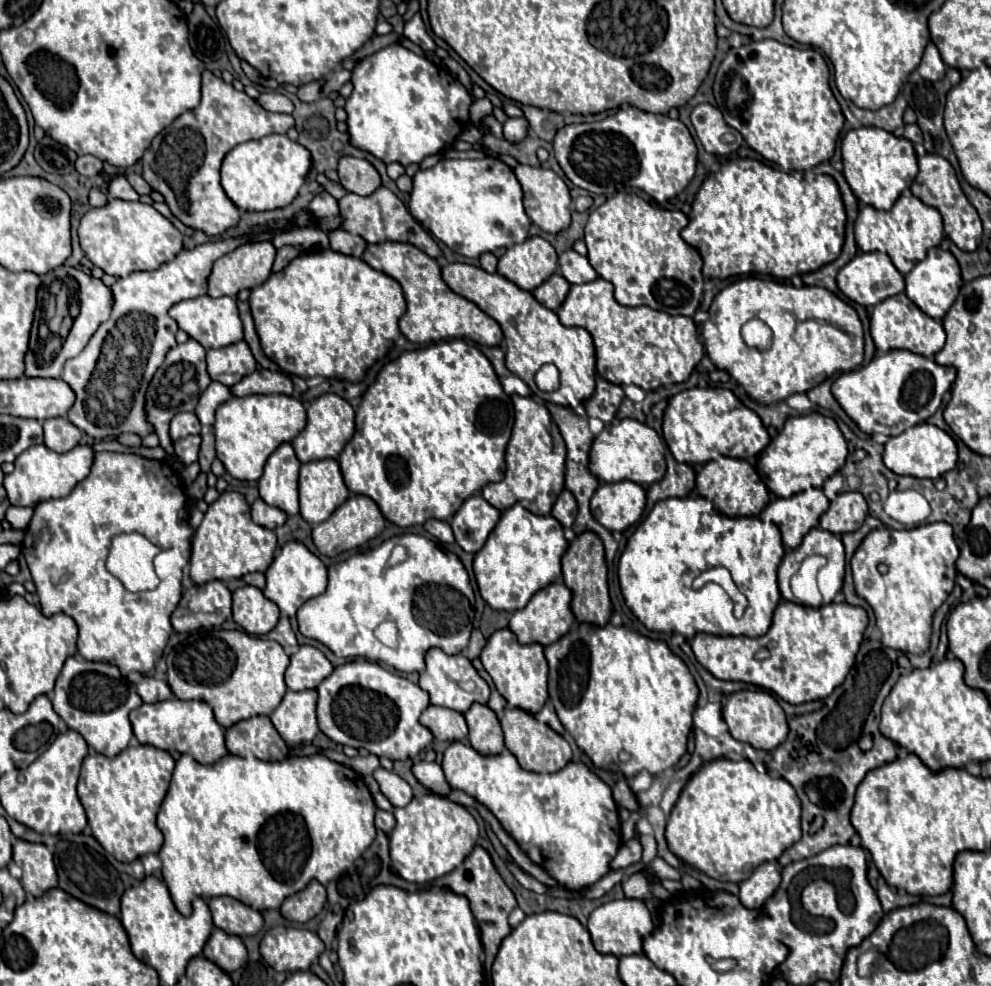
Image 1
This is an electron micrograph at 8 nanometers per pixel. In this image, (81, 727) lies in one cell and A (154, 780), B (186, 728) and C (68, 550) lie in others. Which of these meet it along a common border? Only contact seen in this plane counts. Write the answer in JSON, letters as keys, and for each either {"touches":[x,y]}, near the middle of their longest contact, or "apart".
{"A":{"touches":[110,756]},"B":{"touches":[130,721]},"C":{"touches":[102,662]}}

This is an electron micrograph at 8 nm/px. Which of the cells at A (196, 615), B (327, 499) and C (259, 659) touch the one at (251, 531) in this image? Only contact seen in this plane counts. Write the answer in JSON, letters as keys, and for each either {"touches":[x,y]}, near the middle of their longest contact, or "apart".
{"A":{"touches":[208,582]},"B":"apart","C":"apart"}

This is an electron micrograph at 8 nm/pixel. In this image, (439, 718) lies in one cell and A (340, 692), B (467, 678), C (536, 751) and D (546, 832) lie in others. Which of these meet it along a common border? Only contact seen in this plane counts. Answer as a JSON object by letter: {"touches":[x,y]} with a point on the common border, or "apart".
{"A":{"touches":[426,726]},"B":{"touches":[447,708]},"C":"apart","D":{"touches":[456,740]}}

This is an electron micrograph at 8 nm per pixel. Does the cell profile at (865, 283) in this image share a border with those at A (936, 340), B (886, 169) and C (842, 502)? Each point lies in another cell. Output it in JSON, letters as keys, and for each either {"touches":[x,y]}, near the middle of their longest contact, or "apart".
{"A":{"touches":[888,297]},"B":"apart","C":"apart"}

